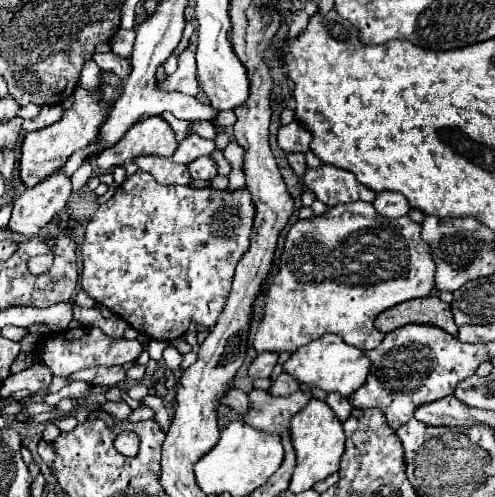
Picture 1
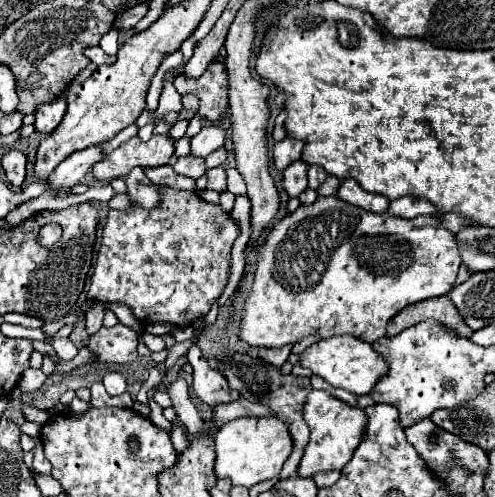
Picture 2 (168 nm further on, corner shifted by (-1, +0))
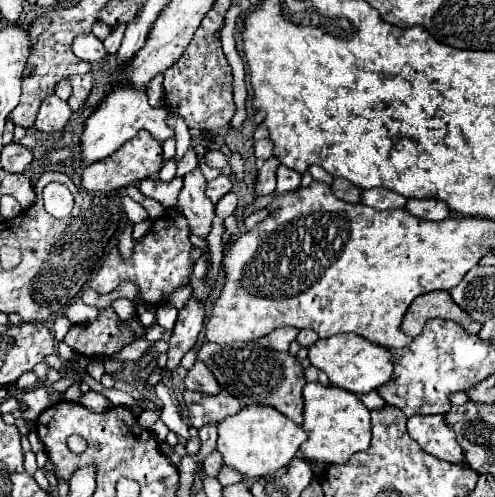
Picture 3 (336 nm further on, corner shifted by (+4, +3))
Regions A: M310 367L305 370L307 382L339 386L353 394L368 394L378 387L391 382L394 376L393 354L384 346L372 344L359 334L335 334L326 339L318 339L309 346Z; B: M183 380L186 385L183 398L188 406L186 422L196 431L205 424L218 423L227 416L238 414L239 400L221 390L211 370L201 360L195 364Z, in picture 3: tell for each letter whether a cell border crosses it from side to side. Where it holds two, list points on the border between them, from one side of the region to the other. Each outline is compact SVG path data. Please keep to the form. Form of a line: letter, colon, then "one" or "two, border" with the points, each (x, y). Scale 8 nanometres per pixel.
A: two, border (311, 365), (319, 368), (327, 376), (331, 384)
B: two, border (185, 388), (211, 394), (217, 393), (220, 389)

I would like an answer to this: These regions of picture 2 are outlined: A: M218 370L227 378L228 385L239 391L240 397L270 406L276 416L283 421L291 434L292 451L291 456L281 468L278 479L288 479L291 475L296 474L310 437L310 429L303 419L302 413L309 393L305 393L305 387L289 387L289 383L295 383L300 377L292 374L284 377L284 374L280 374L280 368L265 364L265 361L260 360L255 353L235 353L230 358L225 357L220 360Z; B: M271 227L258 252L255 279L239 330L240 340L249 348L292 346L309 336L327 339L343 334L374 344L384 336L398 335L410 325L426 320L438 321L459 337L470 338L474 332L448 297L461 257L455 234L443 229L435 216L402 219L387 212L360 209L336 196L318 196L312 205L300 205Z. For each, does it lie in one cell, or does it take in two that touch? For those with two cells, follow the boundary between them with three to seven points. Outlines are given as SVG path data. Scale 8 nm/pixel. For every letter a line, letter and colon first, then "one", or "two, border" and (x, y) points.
A: one
B: two, border (447, 295), (424, 298), (404, 306), (387, 322), (386, 335)

